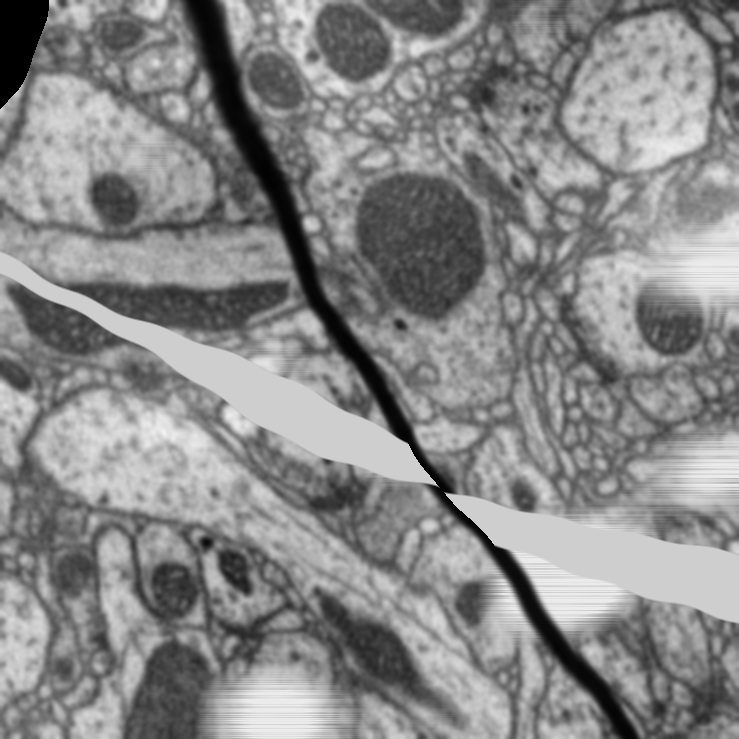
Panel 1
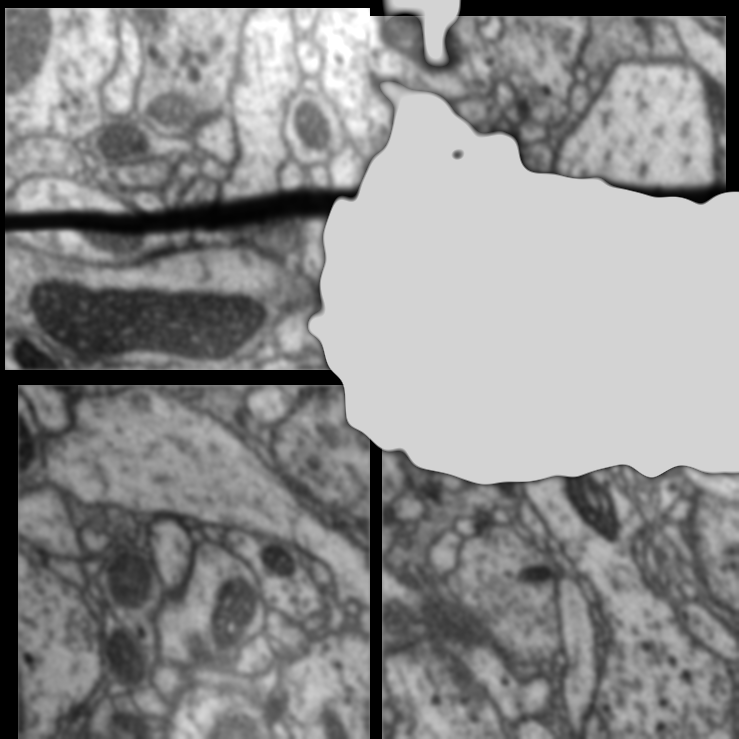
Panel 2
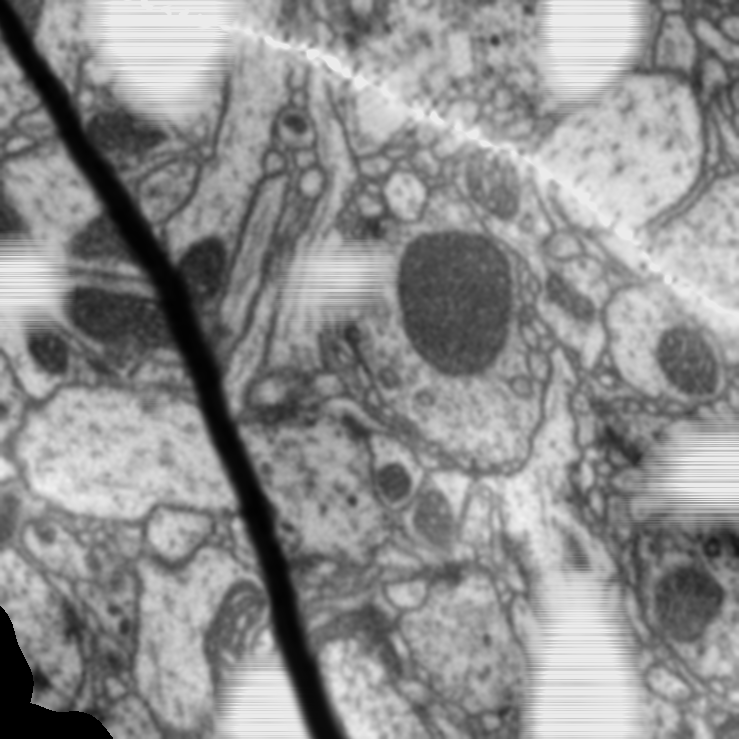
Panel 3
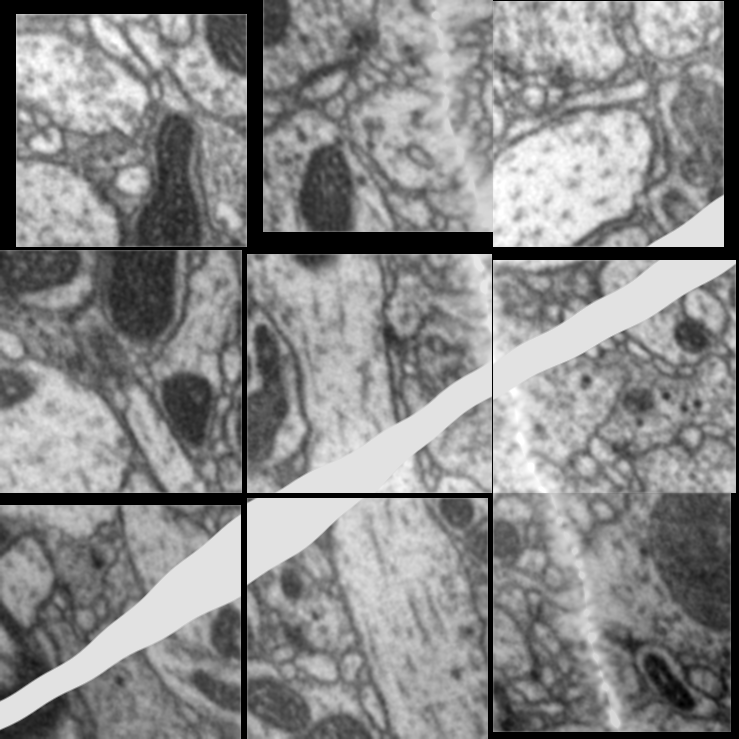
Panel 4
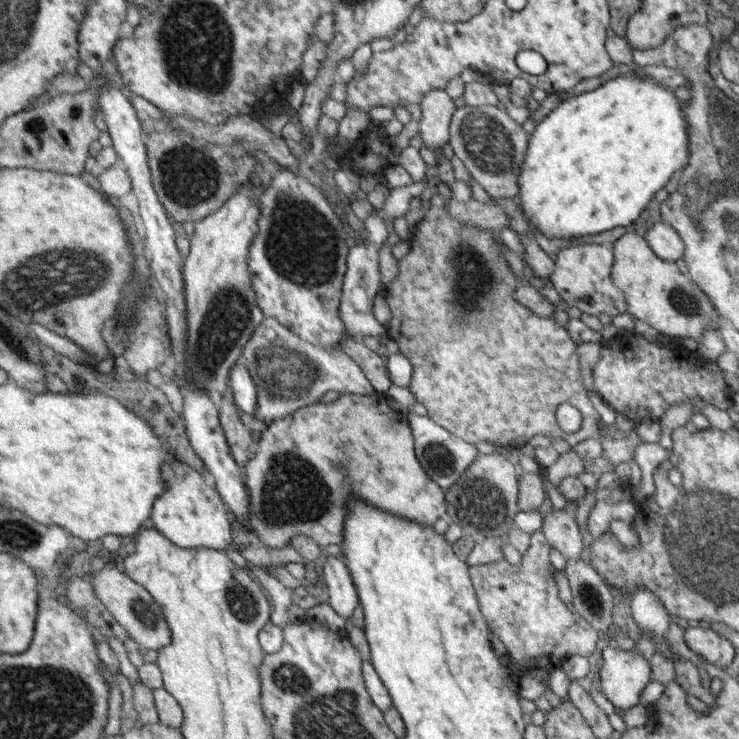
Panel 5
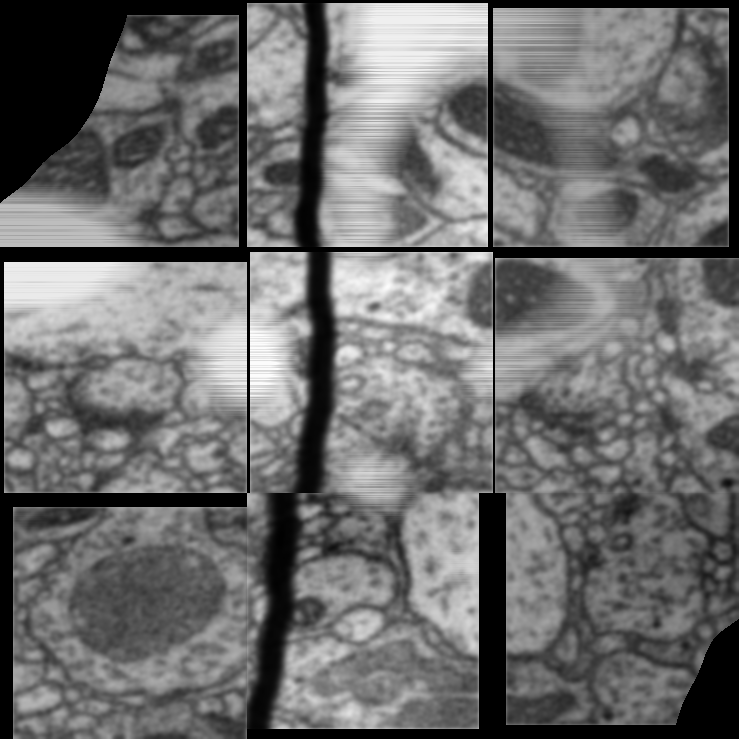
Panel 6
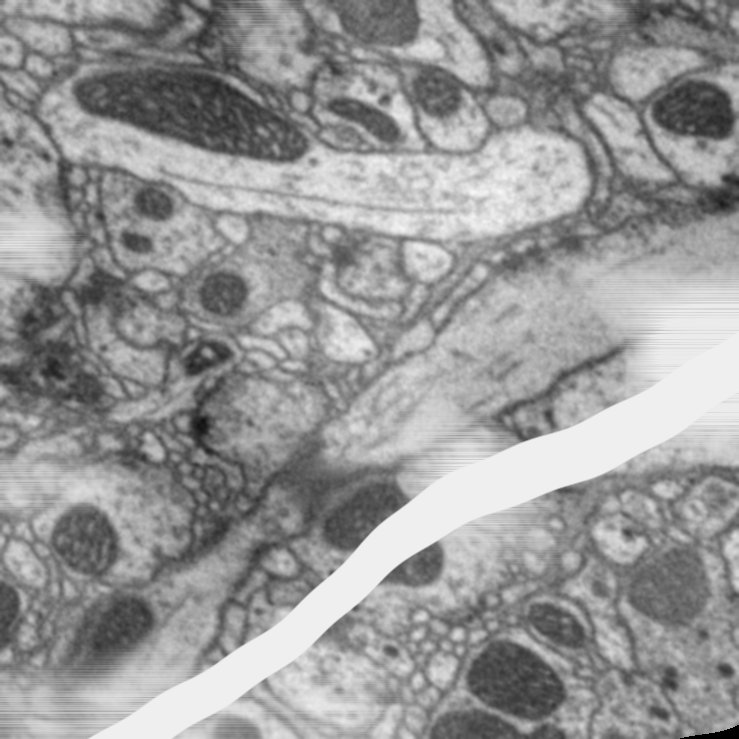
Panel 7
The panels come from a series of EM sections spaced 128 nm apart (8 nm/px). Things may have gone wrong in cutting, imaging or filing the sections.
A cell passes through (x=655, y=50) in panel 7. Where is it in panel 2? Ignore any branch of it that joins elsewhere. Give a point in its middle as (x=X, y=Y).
(x=42, y=514)

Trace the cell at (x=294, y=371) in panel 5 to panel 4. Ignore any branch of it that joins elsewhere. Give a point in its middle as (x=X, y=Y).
(x=267, y=429)

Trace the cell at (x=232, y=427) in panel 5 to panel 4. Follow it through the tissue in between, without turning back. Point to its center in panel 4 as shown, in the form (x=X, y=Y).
(x=255, y=487)

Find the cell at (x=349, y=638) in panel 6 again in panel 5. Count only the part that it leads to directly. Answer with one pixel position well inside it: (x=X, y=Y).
(x=666, y=244)

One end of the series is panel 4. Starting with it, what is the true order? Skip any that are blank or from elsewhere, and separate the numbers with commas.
4, 6, 5, 3, 2, 1, 7

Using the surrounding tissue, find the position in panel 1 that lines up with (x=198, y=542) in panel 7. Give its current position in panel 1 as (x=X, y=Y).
(x=575, y=267)

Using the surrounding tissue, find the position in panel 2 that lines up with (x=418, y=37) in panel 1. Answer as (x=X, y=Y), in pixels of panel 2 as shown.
(x=434, y=79)

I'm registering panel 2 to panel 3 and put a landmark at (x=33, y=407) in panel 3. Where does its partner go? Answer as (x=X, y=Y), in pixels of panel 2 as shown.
(x=31, y=403)

